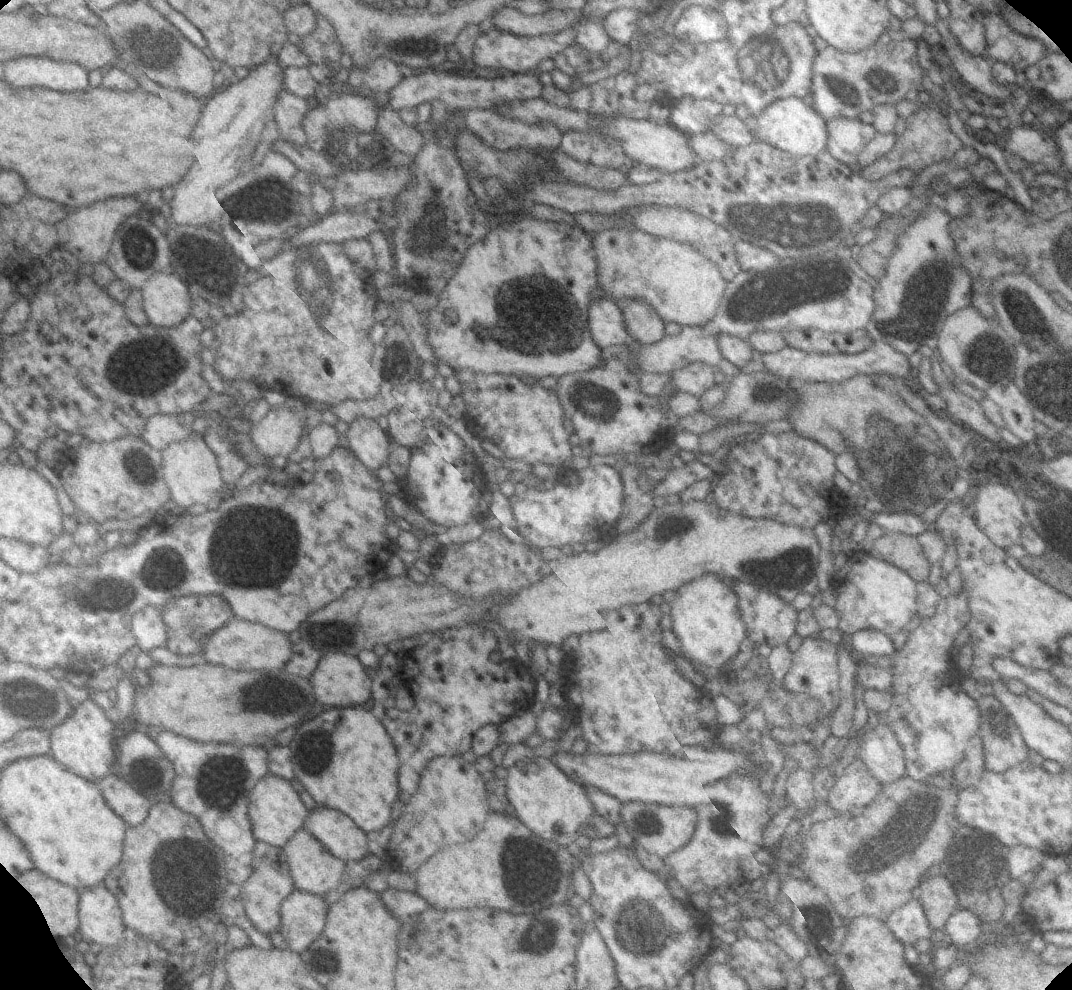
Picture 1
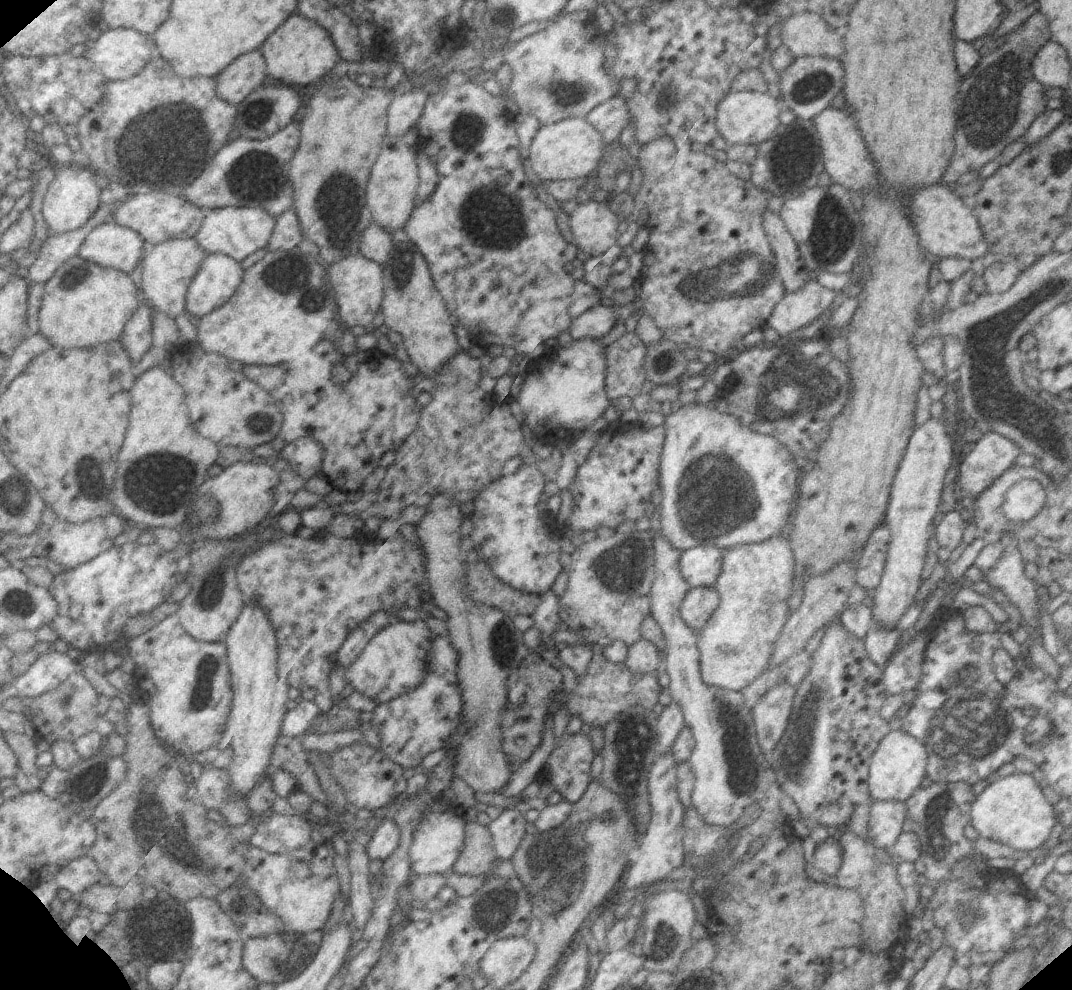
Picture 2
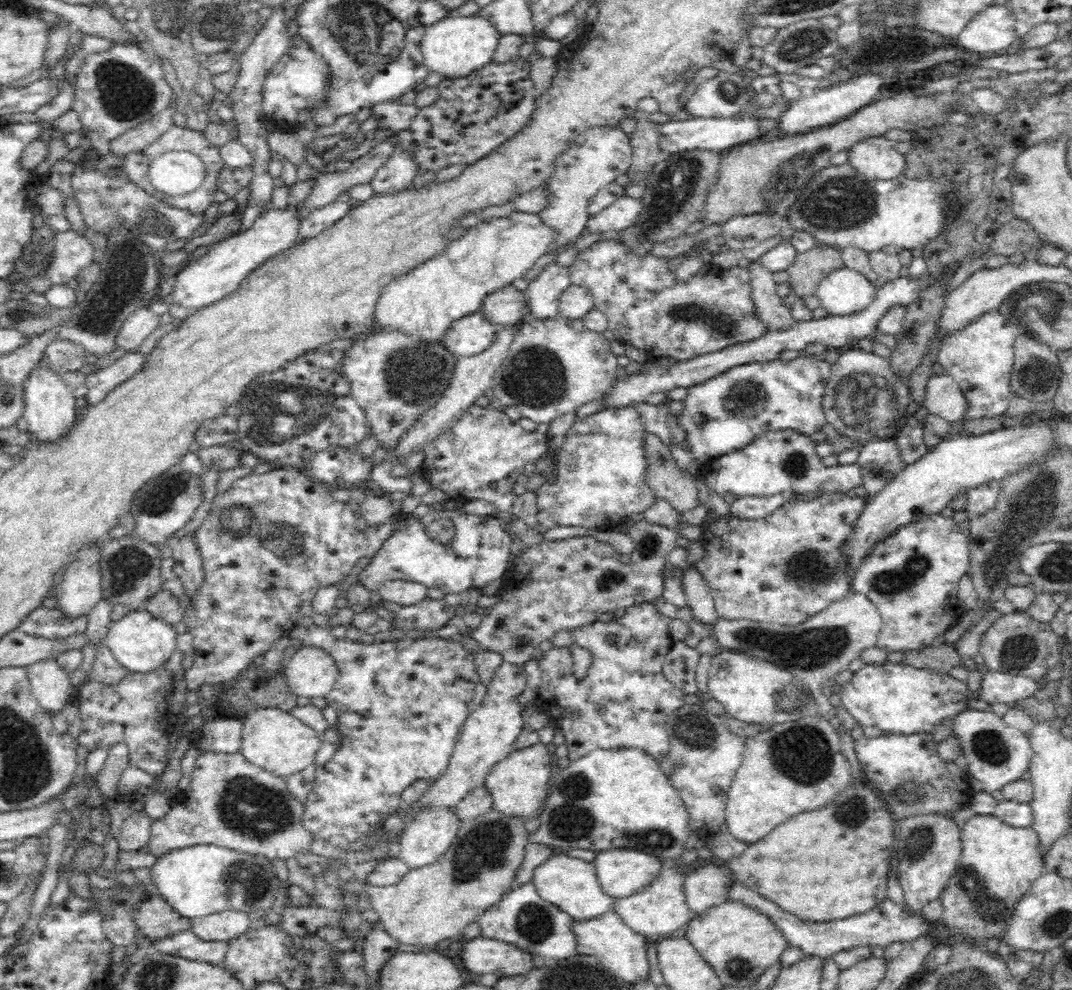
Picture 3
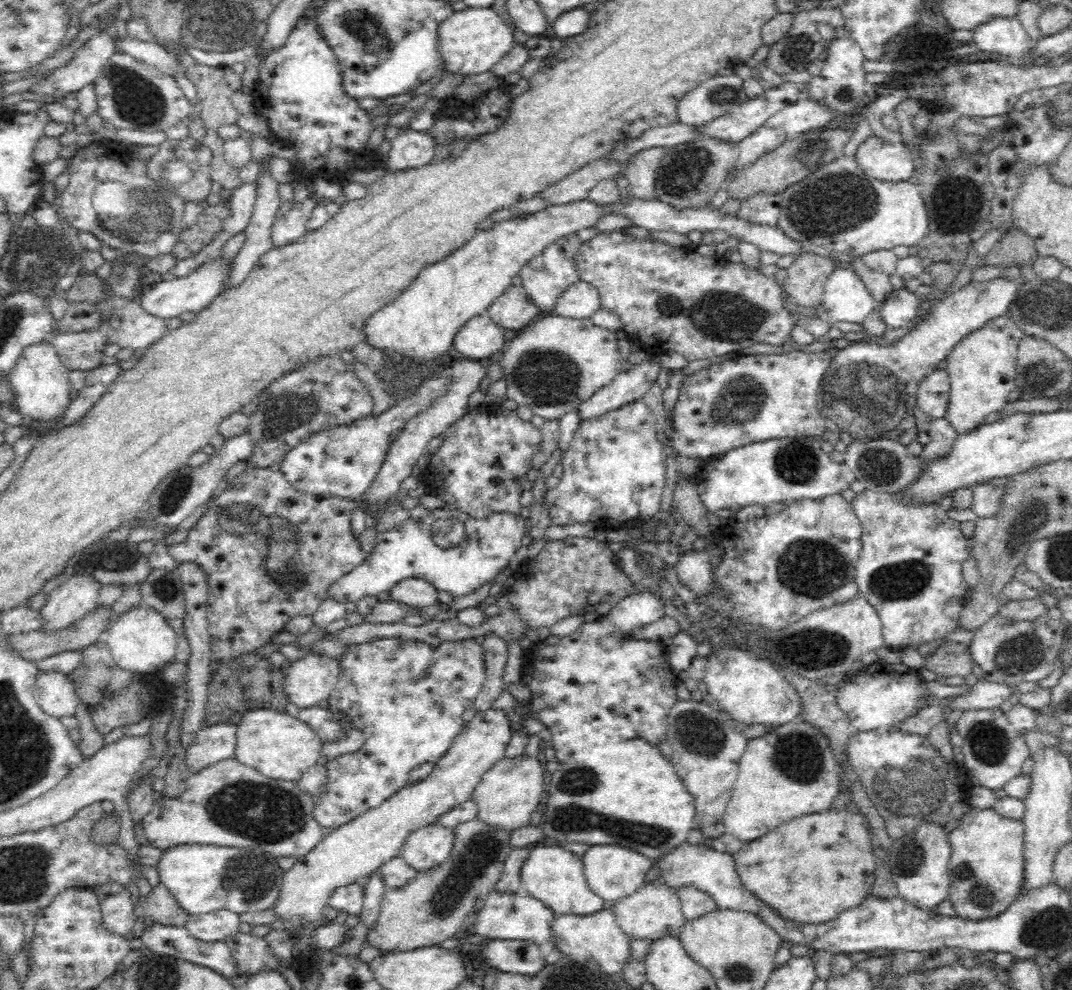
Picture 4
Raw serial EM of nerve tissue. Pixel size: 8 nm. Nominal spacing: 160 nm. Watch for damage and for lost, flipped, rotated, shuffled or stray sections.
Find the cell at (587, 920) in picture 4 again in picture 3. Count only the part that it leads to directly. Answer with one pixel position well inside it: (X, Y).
(620, 951)

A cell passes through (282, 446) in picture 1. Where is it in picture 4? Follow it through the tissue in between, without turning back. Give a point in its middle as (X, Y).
(308, 682)

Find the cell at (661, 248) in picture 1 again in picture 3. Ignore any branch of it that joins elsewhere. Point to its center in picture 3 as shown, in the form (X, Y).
(424, 304)

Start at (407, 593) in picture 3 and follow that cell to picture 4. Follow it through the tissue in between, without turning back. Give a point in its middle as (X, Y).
(413, 592)

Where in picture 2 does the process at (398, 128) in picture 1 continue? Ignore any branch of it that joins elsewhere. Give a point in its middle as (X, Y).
(990, 389)

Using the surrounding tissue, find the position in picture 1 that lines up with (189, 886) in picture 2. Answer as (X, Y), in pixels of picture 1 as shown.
(931, 836)

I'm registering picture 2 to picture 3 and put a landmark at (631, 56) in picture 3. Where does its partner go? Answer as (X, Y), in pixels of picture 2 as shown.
(754, 884)

